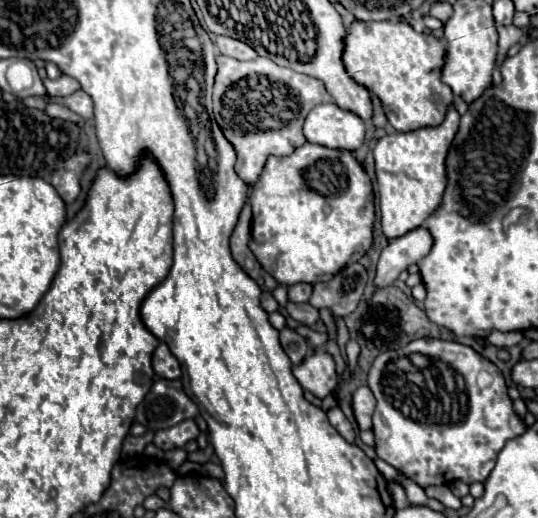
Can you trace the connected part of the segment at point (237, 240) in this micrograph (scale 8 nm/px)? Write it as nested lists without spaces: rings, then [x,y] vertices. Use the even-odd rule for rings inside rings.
[[[246,204],[240,212],[240,218],[238,218],[238,224],[232,232],[232,238],[230,238],[230,250],[232,250],[232,256],[234,260],[240,264],[240,268],[250,276],[250,278],[258,278],[262,268],[258,264],[258,260],[254,258],[254,254],[250,252],[248,248],[248,238],[250,238],[250,218],[252,218],[252,212],[250,212],[250,206]]]

